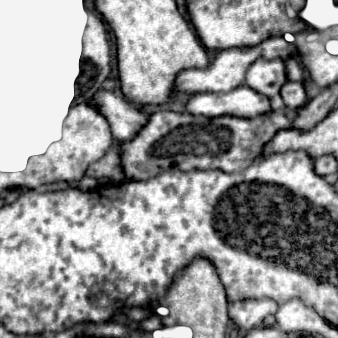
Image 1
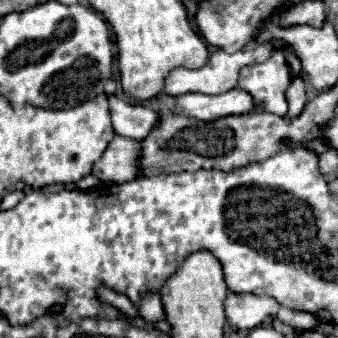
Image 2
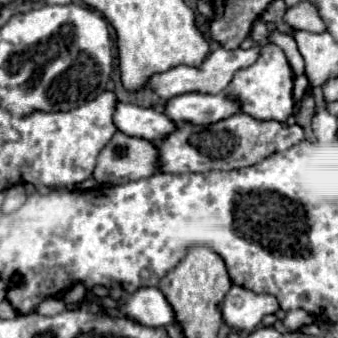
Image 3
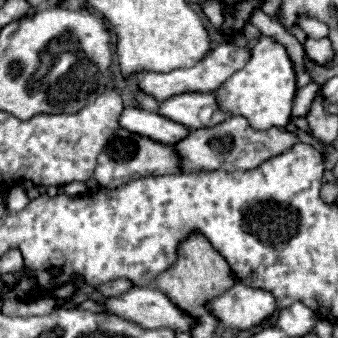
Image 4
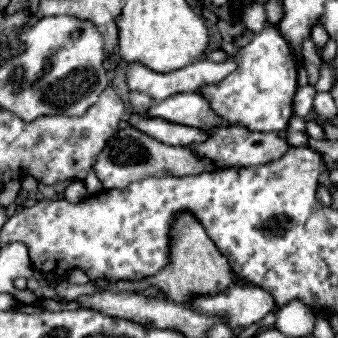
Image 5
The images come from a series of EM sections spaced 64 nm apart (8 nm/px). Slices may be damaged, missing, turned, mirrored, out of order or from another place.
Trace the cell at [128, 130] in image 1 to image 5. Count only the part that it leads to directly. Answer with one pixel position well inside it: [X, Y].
[173, 135]

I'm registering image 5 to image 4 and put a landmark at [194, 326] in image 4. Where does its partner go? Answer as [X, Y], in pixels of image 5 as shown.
[194, 326]

